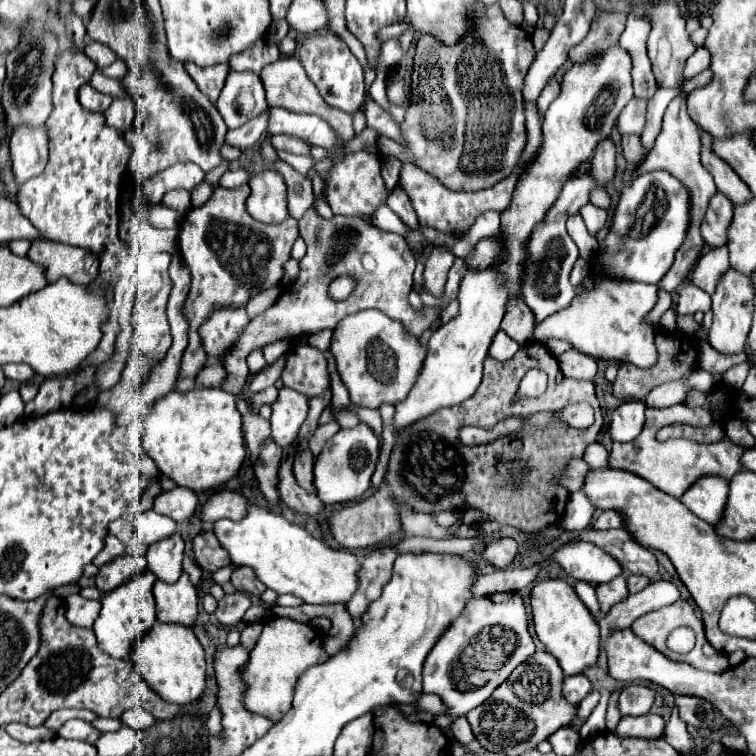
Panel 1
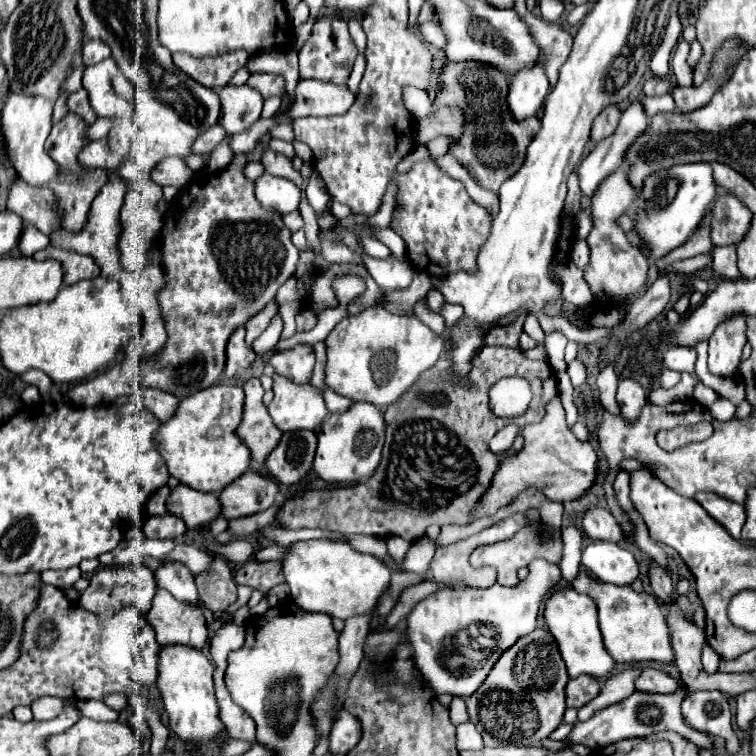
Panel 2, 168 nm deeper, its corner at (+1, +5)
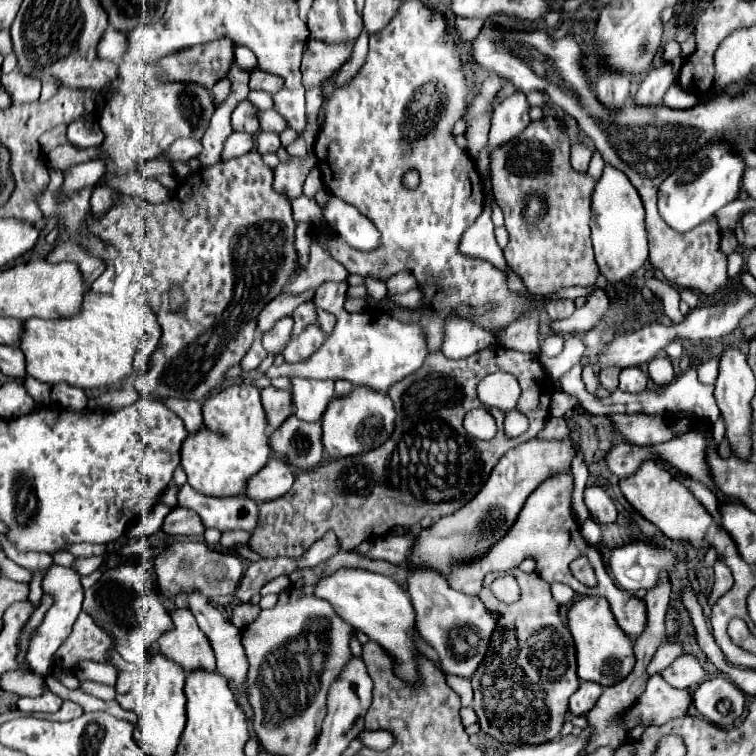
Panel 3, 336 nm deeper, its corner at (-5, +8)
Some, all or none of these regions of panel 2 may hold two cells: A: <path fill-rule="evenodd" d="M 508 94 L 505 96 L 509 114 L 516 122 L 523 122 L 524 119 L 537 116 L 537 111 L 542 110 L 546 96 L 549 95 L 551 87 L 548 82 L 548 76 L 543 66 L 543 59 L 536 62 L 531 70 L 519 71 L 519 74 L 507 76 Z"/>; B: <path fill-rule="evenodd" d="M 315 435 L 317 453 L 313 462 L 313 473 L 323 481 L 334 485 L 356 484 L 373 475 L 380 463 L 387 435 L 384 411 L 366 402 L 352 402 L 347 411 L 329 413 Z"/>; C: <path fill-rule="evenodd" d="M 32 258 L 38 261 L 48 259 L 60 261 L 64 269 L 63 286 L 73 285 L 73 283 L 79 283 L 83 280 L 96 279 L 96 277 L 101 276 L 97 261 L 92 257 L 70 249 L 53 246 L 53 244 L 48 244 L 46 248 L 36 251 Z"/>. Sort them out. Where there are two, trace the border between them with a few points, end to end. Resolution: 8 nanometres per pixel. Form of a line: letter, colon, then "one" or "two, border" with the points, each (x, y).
A: one
B: one
C: one

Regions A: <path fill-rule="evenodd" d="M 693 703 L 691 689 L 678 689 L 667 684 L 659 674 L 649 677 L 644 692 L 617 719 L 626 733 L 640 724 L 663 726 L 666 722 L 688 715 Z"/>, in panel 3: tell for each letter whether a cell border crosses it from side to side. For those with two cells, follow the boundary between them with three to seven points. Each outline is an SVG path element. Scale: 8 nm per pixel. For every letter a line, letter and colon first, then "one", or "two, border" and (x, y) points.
A: one

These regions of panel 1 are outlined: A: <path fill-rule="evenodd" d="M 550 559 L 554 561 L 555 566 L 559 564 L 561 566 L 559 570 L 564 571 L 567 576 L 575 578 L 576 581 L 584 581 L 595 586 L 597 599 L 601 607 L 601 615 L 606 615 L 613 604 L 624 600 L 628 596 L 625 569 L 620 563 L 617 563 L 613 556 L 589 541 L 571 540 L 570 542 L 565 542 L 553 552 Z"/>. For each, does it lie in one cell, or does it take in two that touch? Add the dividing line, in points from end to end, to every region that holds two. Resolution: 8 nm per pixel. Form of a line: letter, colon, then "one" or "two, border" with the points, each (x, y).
A: two, border (625, 574), (620, 573), (613, 579), (598, 583), (595, 586)

